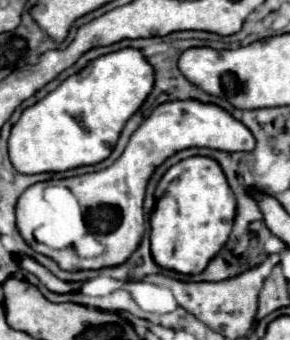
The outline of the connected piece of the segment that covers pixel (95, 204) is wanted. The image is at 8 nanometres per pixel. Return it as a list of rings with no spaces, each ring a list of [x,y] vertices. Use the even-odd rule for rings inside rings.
[[[182,99],[182,101],[168,101],[158,105],[152,115],[134,131],[130,137],[130,143],[126,145],[124,153],[106,169],[96,173],[86,173],[80,177],[70,179],[51,179],[34,184],[18,199],[16,203],[16,225],[22,233],[24,241],[36,251],[42,253],[58,263],[64,271],[82,271],[82,269],[104,269],[104,267],[116,267],[122,265],[134,249],[140,245],[140,239],[144,235],[144,191],[148,185],[148,179],[152,177],[154,169],[162,165],[168,157],[174,153],[188,149],[188,147],[207,147],[221,151],[244,151],[250,152],[254,149],[256,141],[250,129],[234,119],[228,111],[214,103],[200,103],[196,99]],[[56,187],[58,193],[70,189],[72,197],[76,197],[88,217],[88,229],[92,235],[98,237],[98,241],[104,245],[104,253],[98,257],[80,257],[76,249],[62,249],[58,253],[46,253],[46,245],[40,245],[34,241],[32,231],[38,227],[34,225],[37,215],[46,207],[44,197],[46,189]]]

